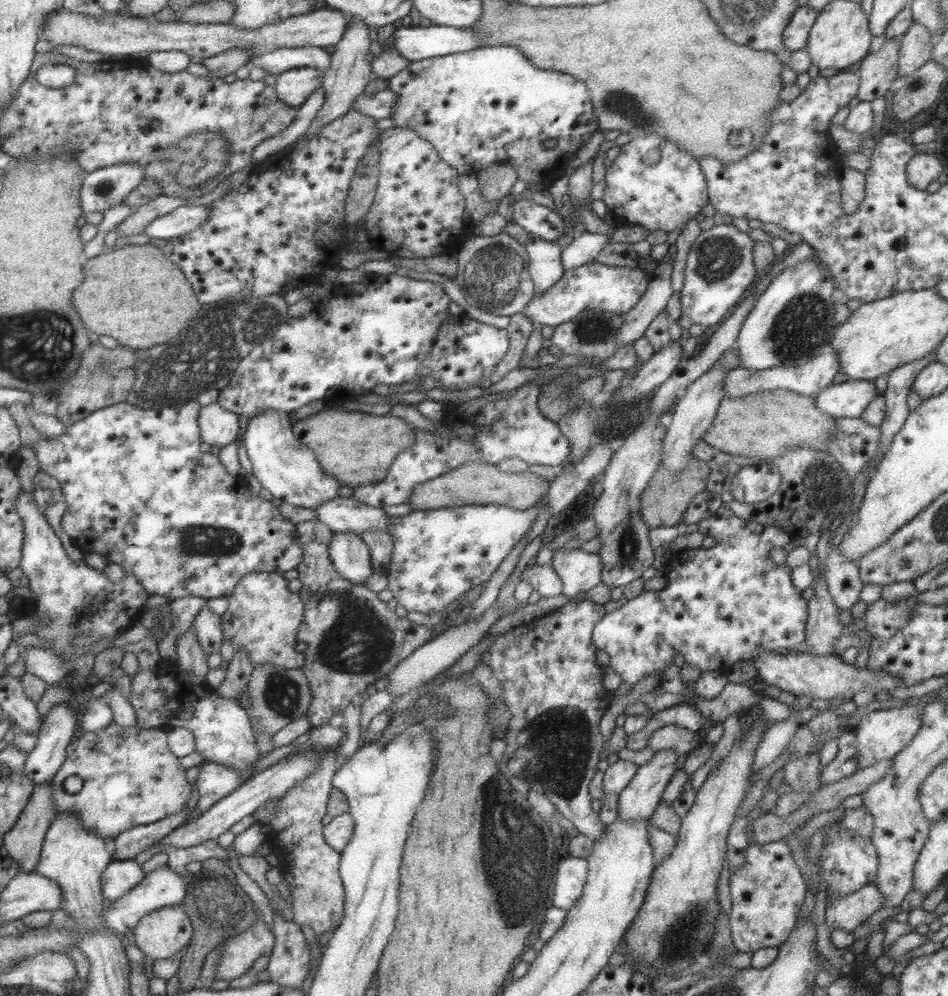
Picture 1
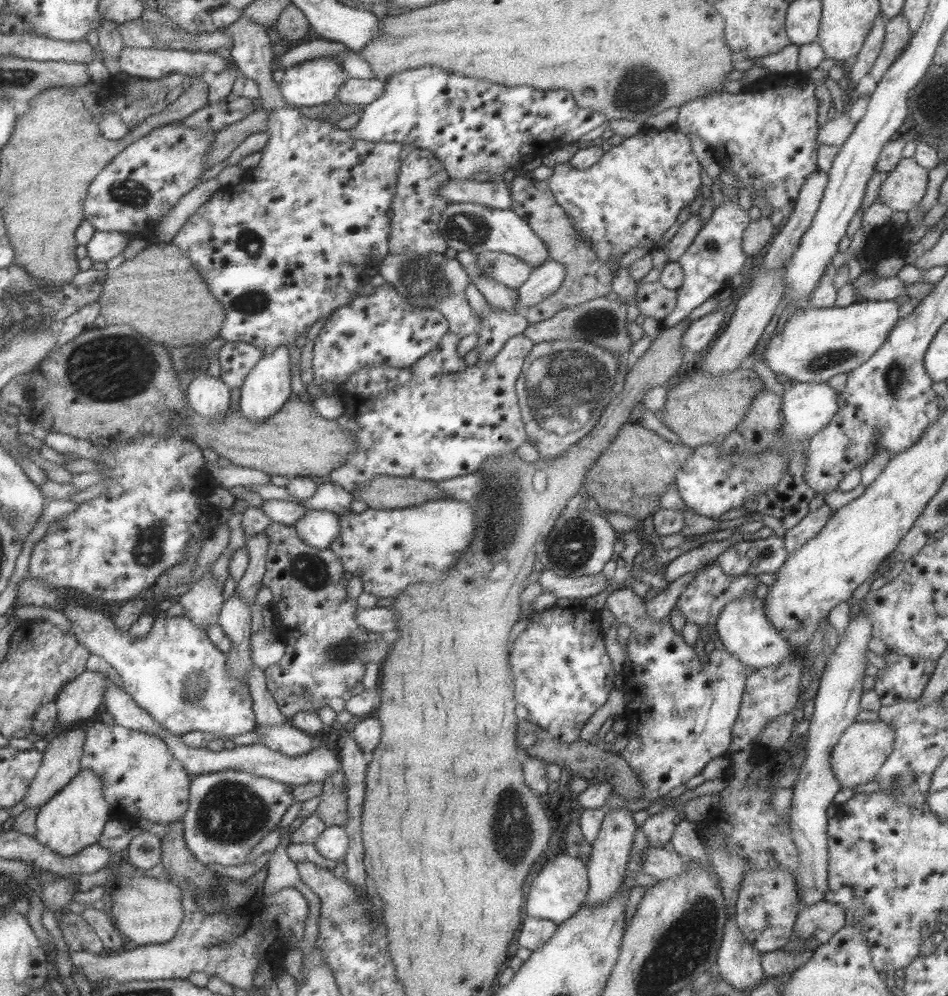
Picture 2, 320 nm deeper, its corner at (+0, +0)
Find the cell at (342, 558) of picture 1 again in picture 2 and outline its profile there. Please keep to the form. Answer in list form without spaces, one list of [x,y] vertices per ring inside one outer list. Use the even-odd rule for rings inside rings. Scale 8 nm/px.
[[[309,509],[292,527],[305,544],[325,549],[337,536],[338,516],[325,510]]]

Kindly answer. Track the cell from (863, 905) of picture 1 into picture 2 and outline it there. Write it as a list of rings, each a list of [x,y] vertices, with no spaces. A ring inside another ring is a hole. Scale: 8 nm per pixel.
[[[819,901],[799,907],[792,934],[796,934],[798,938],[813,938],[820,944],[825,944],[844,925],[845,915],[841,907]]]

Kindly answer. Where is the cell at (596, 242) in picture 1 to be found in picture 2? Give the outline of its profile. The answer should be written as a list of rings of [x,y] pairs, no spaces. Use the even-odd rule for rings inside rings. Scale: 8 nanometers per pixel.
[[[549,258],[539,266],[535,266],[527,280],[516,288],[514,312],[522,314],[528,307],[544,301],[559,288],[563,277],[563,265]]]

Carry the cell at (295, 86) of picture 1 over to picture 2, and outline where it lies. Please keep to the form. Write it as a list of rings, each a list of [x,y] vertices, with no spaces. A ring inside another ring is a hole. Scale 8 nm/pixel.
[[[319,57],[301,61],[284,69],[284,75],[279,82],[279,88],[284,102],[294,107],[317,107],[324,103],[334,101],[344,81],[345,72],[339,59]]]

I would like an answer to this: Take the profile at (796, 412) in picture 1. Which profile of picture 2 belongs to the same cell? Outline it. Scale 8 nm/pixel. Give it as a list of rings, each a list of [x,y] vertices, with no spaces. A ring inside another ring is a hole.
[[[744,364],[721,378],[713,378],[698,370],[672,388],[666,388],[665,406],[655,416],[677,435],[679,444],[697,448],[701,444],[717,442],[718,438],[723,440],[734,436],[735,426],[761,390],[764,390],[764,385],[749,365]]]

